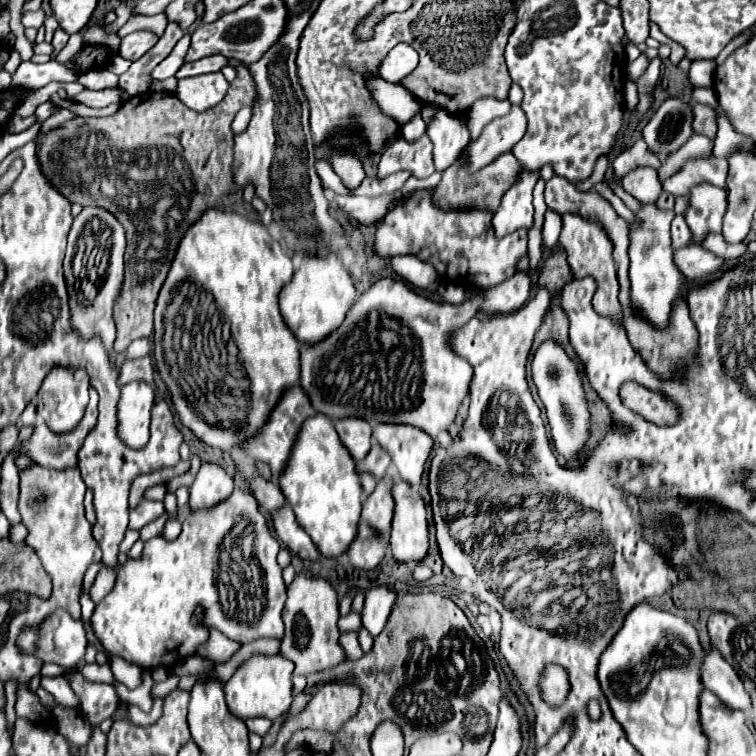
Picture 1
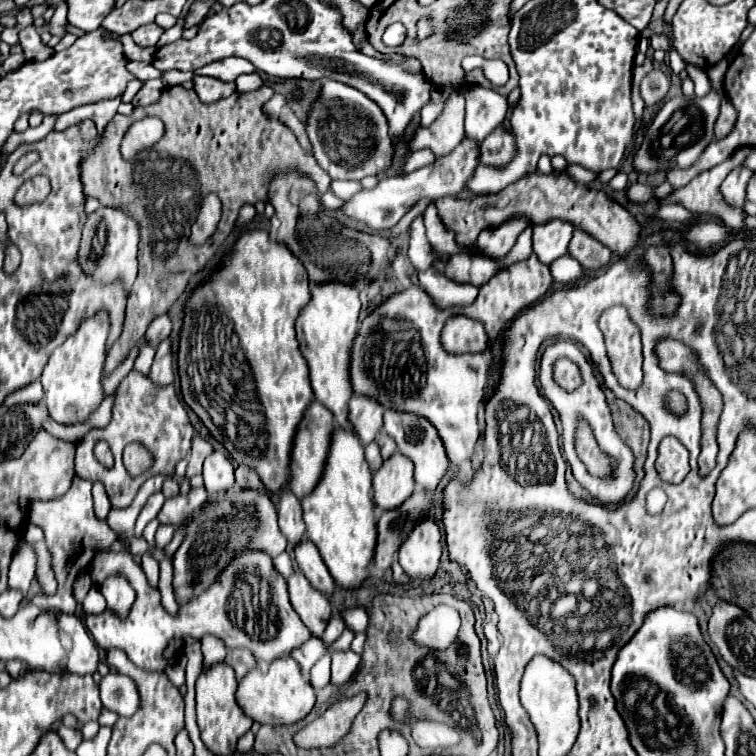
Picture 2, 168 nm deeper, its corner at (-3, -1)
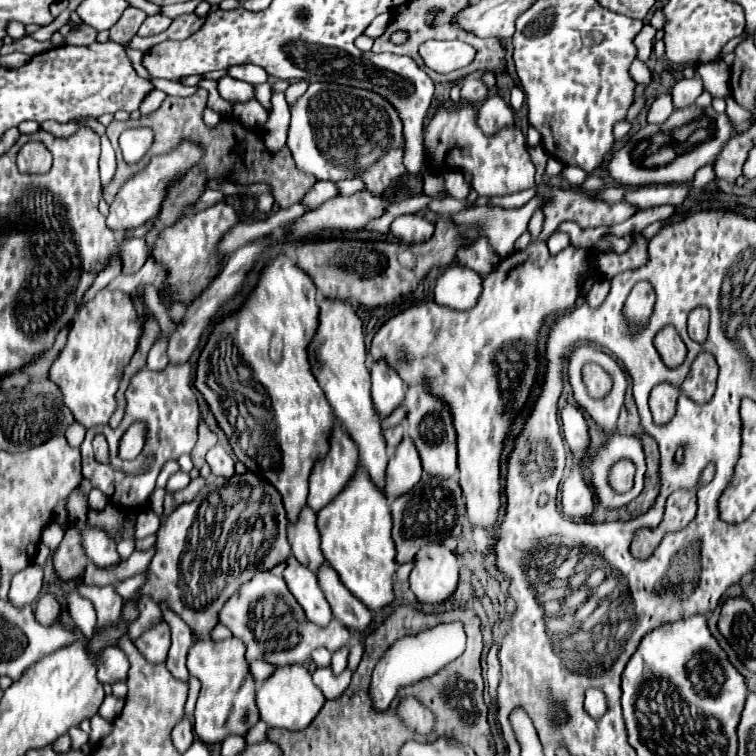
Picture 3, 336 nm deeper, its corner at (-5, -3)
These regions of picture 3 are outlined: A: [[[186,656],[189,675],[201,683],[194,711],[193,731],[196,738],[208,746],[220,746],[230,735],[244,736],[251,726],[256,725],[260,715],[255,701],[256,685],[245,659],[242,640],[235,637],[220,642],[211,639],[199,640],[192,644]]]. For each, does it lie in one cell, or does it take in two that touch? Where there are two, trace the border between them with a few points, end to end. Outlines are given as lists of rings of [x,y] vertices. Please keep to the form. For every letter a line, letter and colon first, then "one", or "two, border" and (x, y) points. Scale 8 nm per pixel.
A: one

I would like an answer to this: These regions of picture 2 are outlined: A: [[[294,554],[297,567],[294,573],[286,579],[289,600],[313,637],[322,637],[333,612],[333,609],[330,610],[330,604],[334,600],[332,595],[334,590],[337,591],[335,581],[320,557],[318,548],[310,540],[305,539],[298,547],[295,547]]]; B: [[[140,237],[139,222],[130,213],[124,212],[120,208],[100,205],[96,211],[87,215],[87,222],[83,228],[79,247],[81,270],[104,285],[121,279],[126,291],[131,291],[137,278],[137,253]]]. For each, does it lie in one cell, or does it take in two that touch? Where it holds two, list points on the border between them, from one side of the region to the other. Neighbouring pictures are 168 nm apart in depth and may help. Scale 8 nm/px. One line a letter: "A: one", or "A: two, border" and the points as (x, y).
A: two, border (296, 568), (313, 585), (331, 600)
B: one

